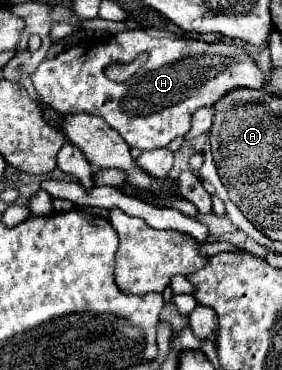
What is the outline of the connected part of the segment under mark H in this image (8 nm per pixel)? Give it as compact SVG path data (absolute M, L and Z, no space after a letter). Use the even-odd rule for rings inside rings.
M126 30L100 42L72 46L52 58L42 60L32 74L32 82L42 104L62 110L64 114L78 110L96 114L104 118L126 140L128 146L136 146L140 150L156 150L168 146L174 138L184 136L190 130L194 110L204 106L214 106L228 90L262 88L264 74L258 68L256 60L240 44L222 42L222 40L208 44L194 38L152 38L142 30ZM142 52L148 54L148 62L130 80L114 82L104 74L104 68L110 62L134 60Z

